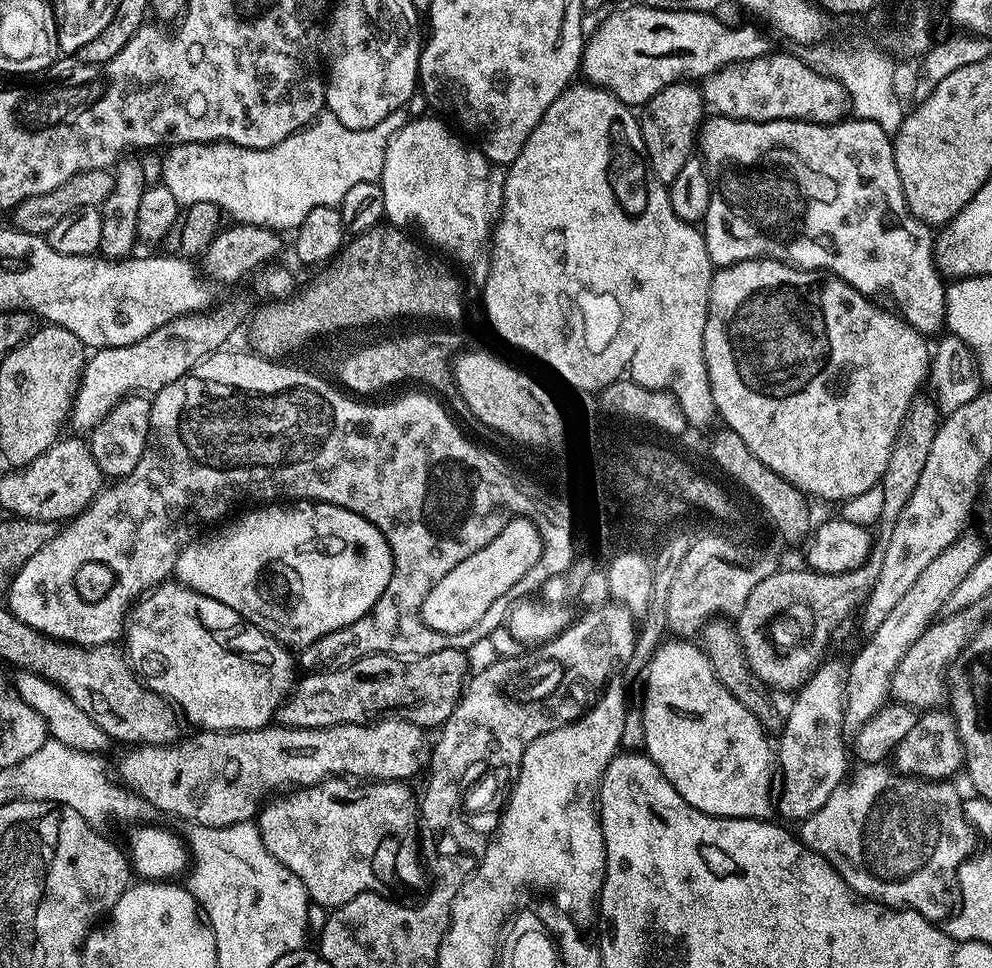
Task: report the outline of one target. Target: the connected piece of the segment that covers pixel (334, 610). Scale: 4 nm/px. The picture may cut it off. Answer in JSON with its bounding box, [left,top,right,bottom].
[174,500,392,650]

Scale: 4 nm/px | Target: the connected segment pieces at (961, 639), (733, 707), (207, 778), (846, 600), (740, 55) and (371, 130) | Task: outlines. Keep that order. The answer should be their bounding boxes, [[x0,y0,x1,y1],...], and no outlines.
[[891,616,969,710],[642,638,778,821],[119,720,430,828],[734,552,882,693],[582,6,769,106],[162,110,410,230]]

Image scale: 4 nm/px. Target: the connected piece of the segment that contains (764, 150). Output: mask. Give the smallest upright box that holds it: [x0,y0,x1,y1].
[698,114,946,334]

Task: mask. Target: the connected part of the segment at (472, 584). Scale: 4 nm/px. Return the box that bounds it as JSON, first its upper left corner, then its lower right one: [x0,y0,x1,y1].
[420,517,541,634]

